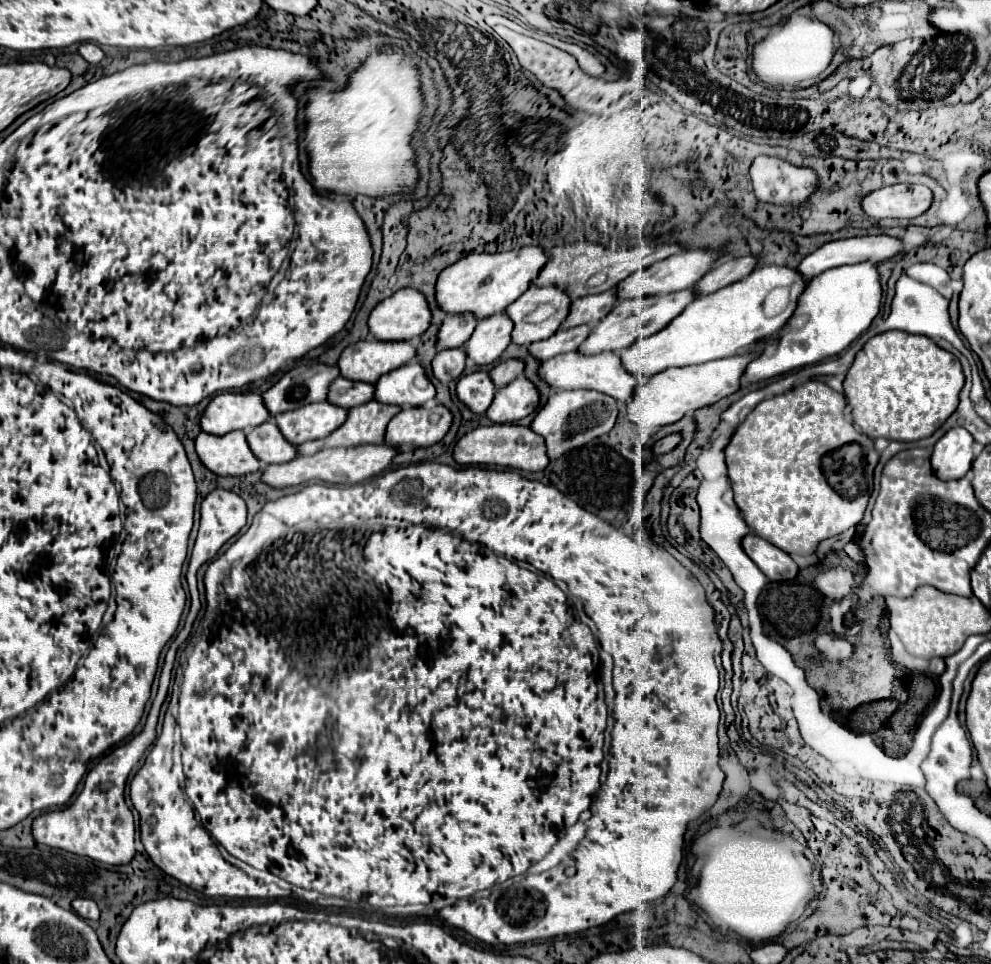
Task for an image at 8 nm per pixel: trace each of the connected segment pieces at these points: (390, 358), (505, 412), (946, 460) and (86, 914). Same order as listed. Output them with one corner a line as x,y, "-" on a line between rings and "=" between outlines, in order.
373,338
347,346
337,362
347,380
375,384
383,374
411,362
415,348
409,342
379,342
=
519,376
509,386
497,390
497,396
487,410
487,418
495,424
511,424
535,412
537,406
539,406
537,388
527,378
=
965,428
949,430
935,446
931,454
931,466
937,478
957,480
971,470
973,462
973,436
=
77,898
77,900
73,900
71,902
71,906
73,906
73,910
81,916
81,918
85,918
85,920
99,920
99,908
97,908
97,904
93,902
93,900
89,900
89,898

